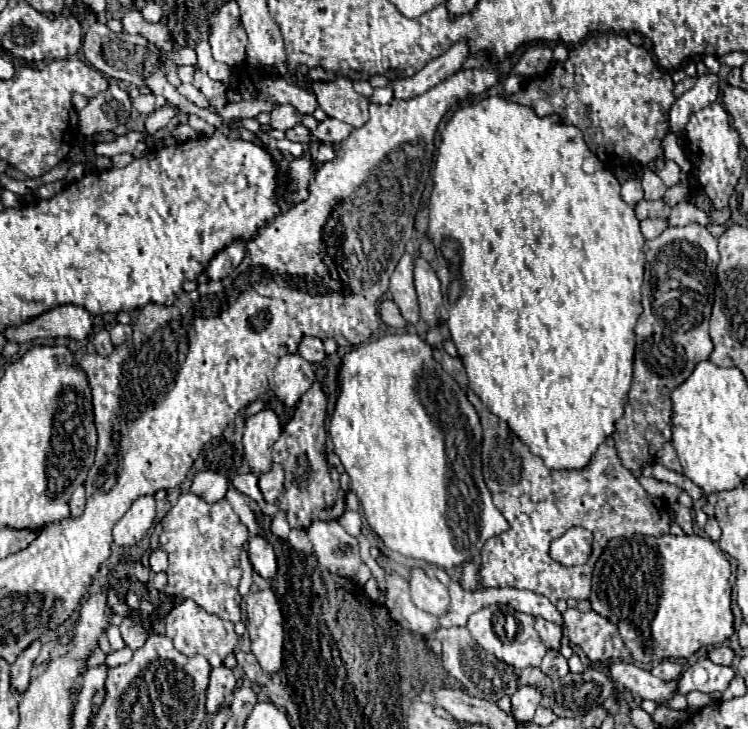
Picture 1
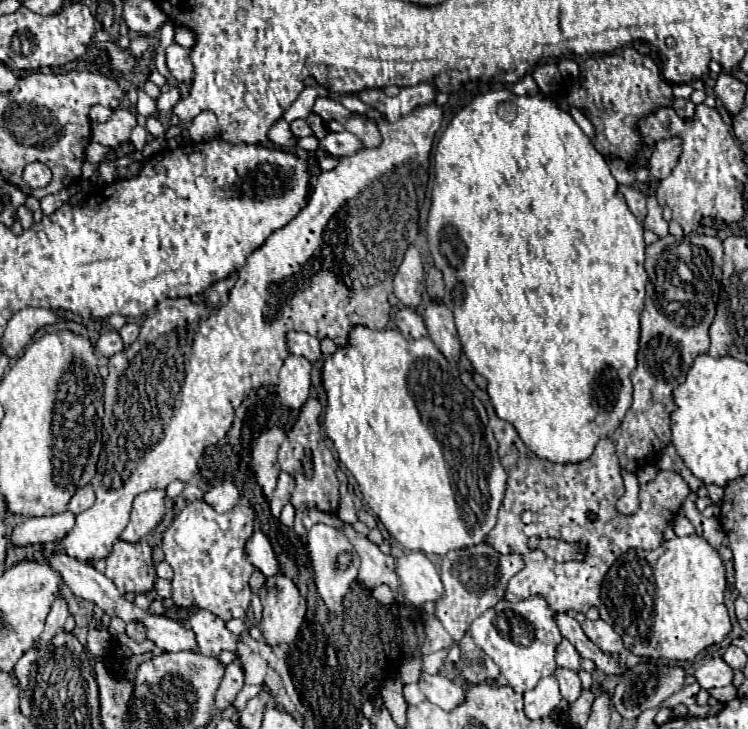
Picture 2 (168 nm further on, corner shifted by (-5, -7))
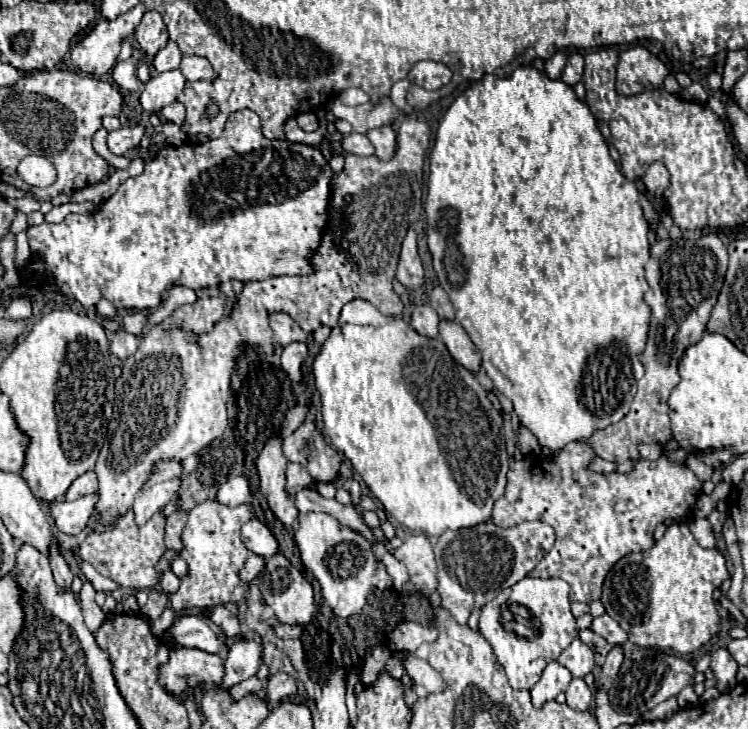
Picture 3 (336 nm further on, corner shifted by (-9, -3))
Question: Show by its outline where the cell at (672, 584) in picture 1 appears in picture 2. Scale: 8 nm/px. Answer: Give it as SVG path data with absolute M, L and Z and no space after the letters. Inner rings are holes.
M698 535L674 537L670 541L664 541L658 549L632 549L620 555L602 581L598 609L600 619L614 627L614 631L622 637L626 649L630 649L634 655L666 661L690 661L702 649L720 643L730 633L732 623L724 605L724 593L726 577L718 551Z

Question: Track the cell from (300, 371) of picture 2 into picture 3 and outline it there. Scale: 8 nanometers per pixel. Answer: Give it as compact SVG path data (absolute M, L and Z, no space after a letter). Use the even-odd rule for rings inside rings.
M290 343L284 347L281 354L281 368L286 371L288 379L292 383L298 383L302 379L302 365L308 359L308 349L304 343Z

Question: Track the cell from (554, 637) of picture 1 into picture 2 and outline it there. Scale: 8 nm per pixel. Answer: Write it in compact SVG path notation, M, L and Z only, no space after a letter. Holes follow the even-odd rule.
M562 639L562 643L558 645L558 651L556 651L556 663L558 663L558 667L572 669L572 671L580 671L582 657L580 657L580 653L576 651L576 647L574 647L568 639Z

